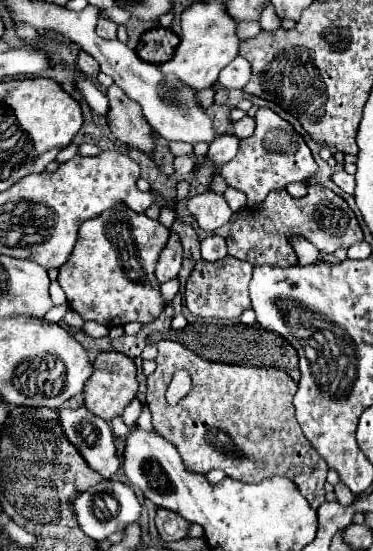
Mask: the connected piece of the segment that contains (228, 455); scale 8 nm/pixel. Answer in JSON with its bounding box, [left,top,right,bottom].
[147,339,329,509]

